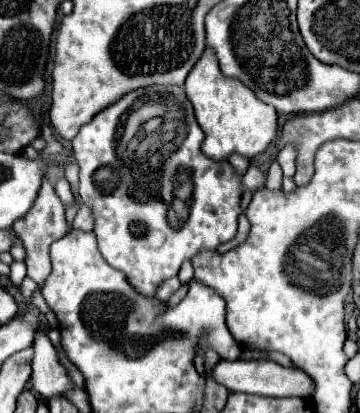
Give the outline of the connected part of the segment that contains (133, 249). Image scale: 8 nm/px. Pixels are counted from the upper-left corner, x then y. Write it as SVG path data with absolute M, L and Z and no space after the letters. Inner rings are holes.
M139 88L123 96L117 104L111 104L101 114L97 114L89 124L85 124L79 134L73 138L73 156L79 164L79 196L93 210L95 216L95 236L103 258L121 272L127 274L127 280L137 288L137 292L145 296L155 296L155 290L167 278L177 276L181 264L191 260L201 250L217 250L219 244L229 242L237 234L237 218L243 212L241 196L243 182L235 168L227 162L215 162L201 152L201 144L205 134L193 116L191 102L187 100L183 88ZM135 110L149 110L149 120L135 130L135 134L127 134L123 126L127 118ZM167 138L185 138L183 144L167 156ZM181 170L189 170L193 176L193 194L187 218L179 220L173 212L173 190L175 190L175 174Z

